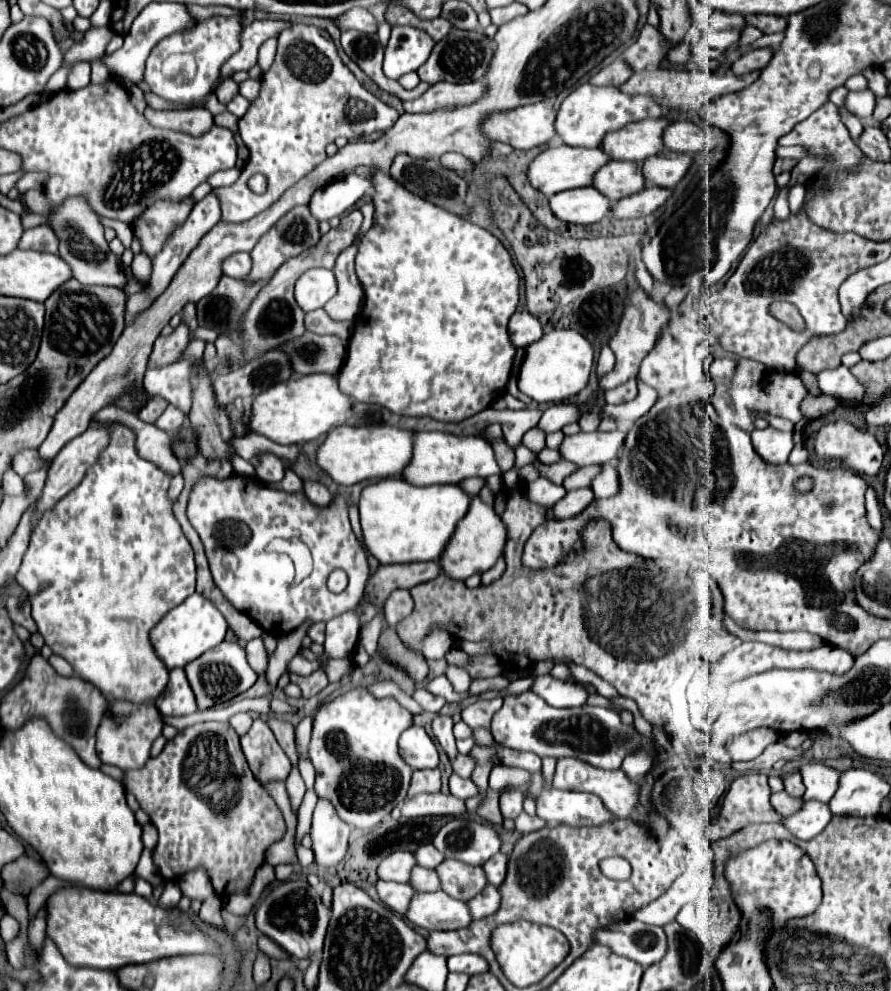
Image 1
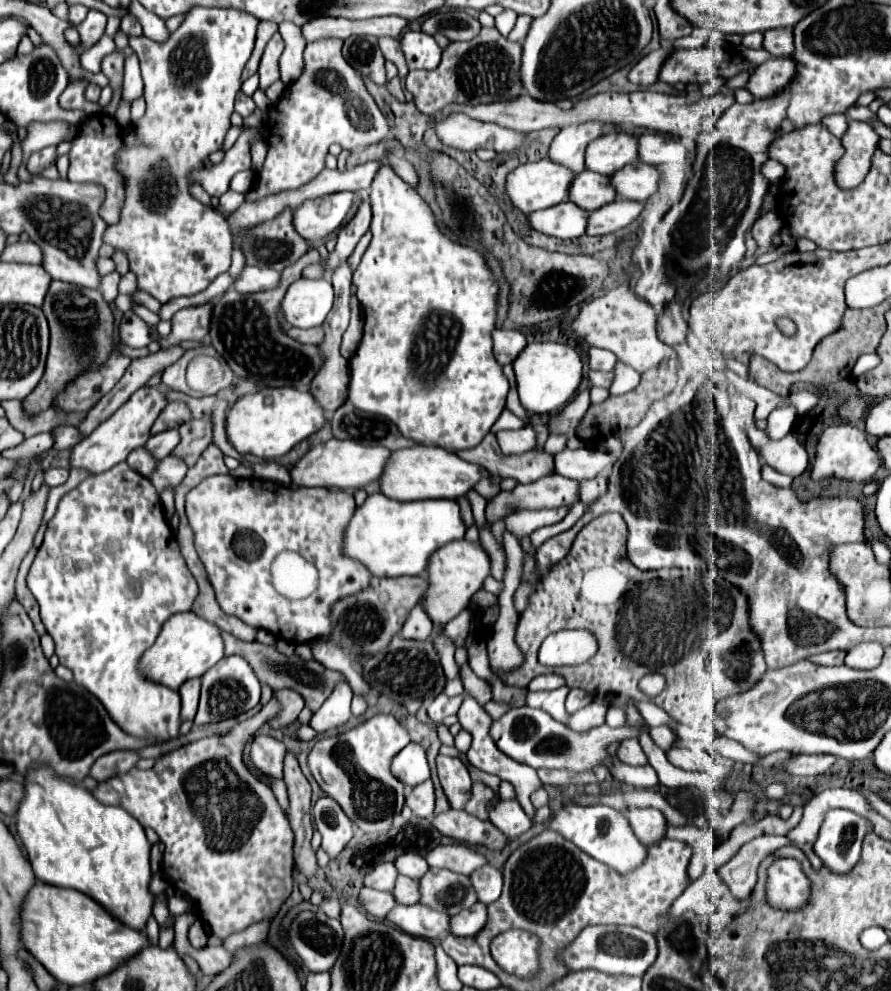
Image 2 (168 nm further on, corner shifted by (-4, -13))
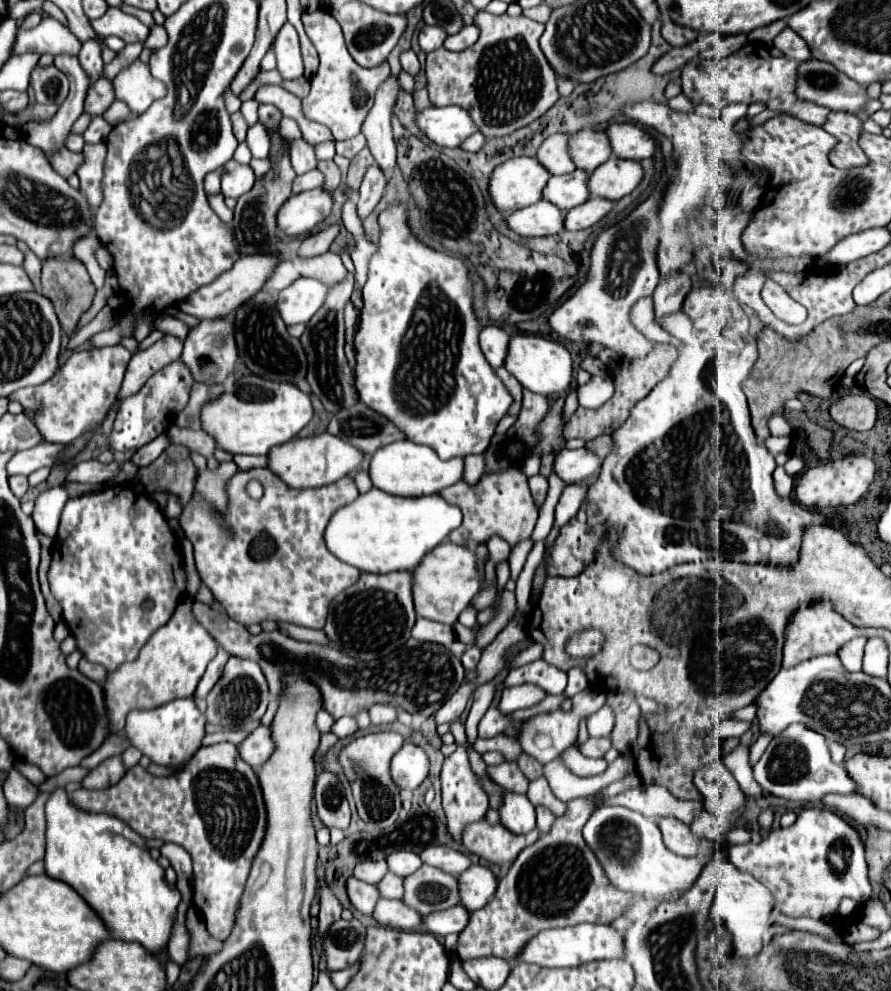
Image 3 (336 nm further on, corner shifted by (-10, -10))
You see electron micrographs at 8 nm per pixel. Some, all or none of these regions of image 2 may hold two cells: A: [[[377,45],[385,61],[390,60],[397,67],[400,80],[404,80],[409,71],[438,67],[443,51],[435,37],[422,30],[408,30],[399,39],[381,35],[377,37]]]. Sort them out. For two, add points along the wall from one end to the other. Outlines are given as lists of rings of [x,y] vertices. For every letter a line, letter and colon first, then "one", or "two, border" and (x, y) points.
A: two, border (399, 39), (400, 52), (408, 71)

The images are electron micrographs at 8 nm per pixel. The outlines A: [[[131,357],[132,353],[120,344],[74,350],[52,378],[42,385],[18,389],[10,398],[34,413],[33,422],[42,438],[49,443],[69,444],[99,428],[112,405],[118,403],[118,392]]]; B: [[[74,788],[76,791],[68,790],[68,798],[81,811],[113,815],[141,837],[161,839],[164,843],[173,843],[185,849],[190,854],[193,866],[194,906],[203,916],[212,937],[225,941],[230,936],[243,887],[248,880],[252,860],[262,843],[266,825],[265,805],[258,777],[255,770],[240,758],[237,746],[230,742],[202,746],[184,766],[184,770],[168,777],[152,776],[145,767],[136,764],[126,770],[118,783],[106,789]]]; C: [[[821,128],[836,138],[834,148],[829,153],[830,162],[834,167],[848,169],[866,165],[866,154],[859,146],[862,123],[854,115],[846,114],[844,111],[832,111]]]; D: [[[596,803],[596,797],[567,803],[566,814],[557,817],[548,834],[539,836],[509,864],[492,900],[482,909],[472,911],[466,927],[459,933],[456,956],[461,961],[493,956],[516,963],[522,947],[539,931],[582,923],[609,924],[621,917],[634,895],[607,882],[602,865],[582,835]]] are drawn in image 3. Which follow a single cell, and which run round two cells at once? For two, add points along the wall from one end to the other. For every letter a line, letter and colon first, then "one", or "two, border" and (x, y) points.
A: one
B: one
C: one
D: one

